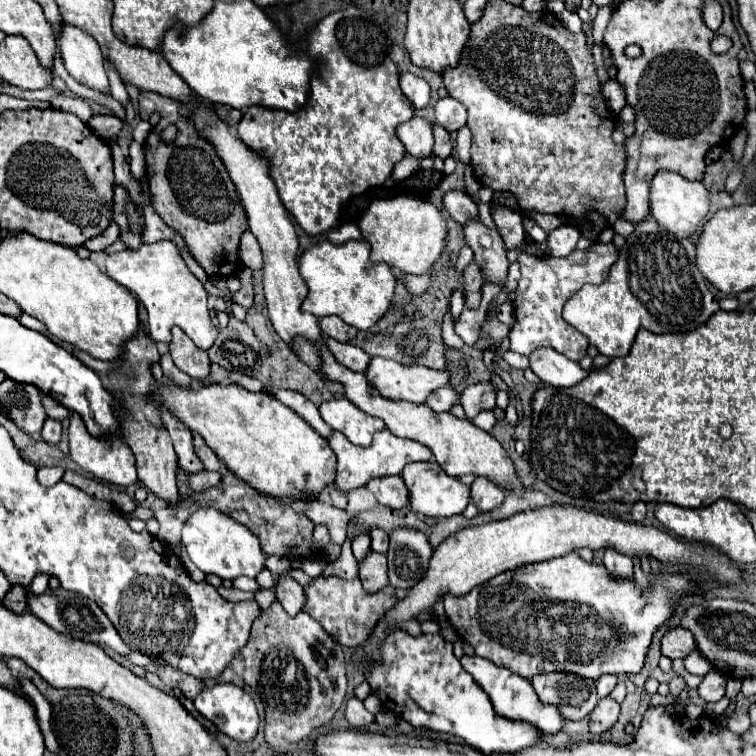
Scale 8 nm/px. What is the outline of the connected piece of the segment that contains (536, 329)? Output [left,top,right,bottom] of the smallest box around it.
[510,244,618,360]

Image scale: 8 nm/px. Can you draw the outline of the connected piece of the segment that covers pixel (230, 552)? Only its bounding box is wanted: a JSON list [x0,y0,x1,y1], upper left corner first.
[182,508,266,580]

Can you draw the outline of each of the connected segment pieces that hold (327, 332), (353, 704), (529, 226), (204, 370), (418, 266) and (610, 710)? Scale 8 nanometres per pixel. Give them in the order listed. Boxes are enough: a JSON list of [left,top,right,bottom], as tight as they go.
[[320,316,358,342],[346,698,374,728],[524,220,546,244],[170,328,210,378],[358,196,446,274],[590,698,620,736]]

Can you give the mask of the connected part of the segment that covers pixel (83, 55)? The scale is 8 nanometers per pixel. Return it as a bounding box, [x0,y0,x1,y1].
[58,24,110,94]

